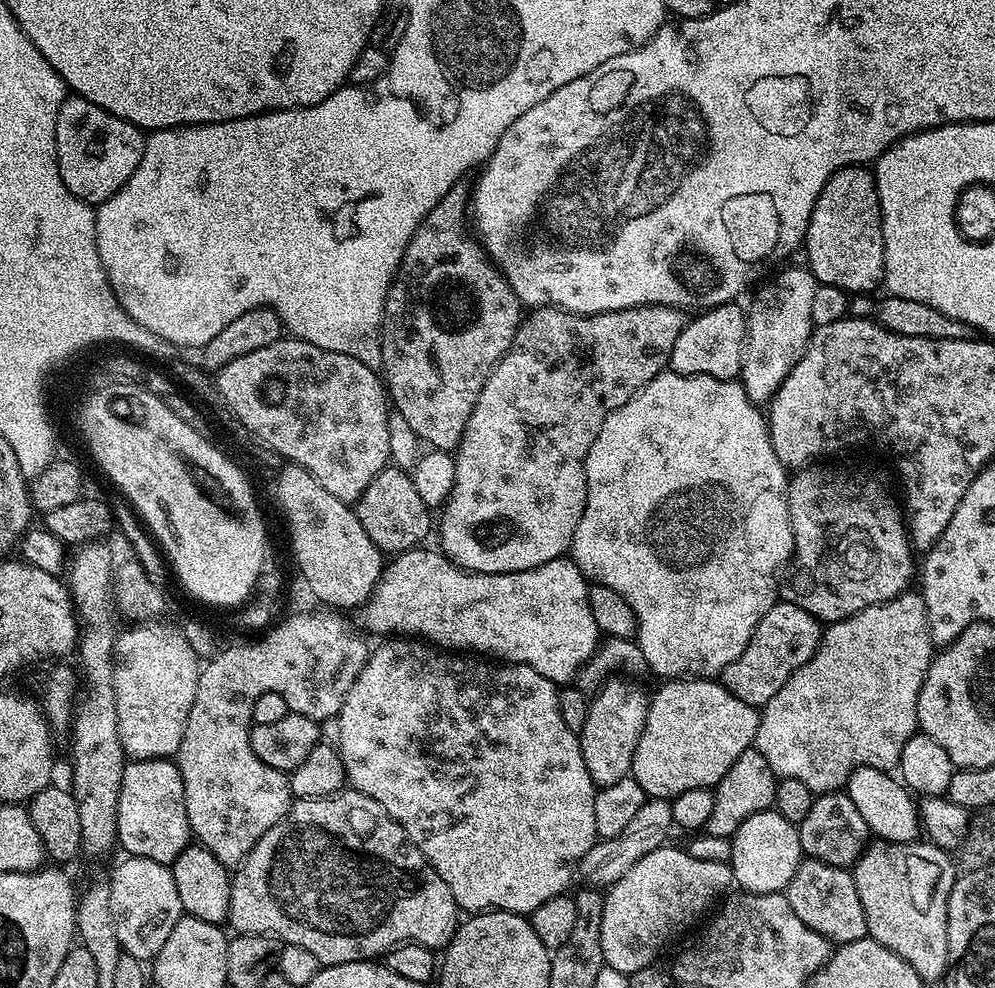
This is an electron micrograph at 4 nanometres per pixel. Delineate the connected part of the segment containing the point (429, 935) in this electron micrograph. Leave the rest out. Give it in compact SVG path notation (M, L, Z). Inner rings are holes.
M341 790L332 796L323 796L317 800L296 800L288 809L283 818L276 823L250 850L250 854L235 869L232 876L232 889L230 890L230 906L228 907L229 925L236 927L235 931L249 936L271 936L284 944L302 946L302 950L310 950L314 958L322 966L329 964L349 964L366 960L375 961L383 957L391 948L397 948L399 944L421 944L433 950L443 950L452 941L458 927L458 909L454 902L454 894L450 894L450 886L438 878L438 874L426 862L426 858L410 842L408 835L378 806L374 798L355 790Z

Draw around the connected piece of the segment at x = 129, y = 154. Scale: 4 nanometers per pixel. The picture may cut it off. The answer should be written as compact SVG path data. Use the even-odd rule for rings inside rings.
M72 94L62 102L56 123L56 161L66 190L93 206L106 202L134 174L144 153L145 133L130 122Z

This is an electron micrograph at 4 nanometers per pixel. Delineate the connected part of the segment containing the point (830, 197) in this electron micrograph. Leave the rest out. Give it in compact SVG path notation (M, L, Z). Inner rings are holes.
M853 166L843 168L835 172L826 182L826 186L822 186L822 194L818 194L818 202L814 202L814 210L810 214L810 222L808 223L808 232L804 235L803 251L808 251L807 267L813 276L816 277L820 284L828 284L830 287L838 287L847 294L855 294L858 292L872 292L875 284L879 285L884 279L884 231L880 225L880 199L878 198L878 190L876 189L875 175L867 167Z

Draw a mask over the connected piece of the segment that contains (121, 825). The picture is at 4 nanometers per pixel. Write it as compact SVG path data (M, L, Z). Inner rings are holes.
M171 759L134 760L124 765L122 786L118 794L118 810L116 811L116 839L119 847L125 848L128 856L150 858L154 862L172 865L182 854L182 850L190 843L190 829L186 814L186 798L180 768Z

